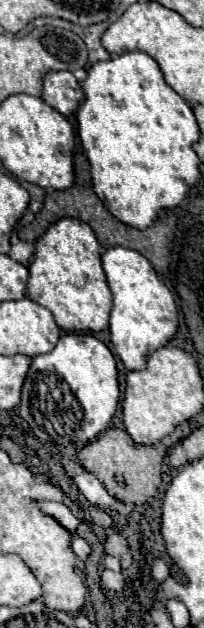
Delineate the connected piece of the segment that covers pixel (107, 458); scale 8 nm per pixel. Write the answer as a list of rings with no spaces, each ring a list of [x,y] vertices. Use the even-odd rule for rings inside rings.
[[[108,428],[102,436],[98,436],[94,442],[90,442],[78,452],[78,460],[88,472],[92,472],[106,486],[108,494],[114,496],[116,500],[124,504],[146,504],[158,492],[158,486],[162,482],[160,474],[166,448],[168,446],[164,442],[158,446],[136,444],[128,436],[128,432],[120,428]],[[118,474],[124,478],[124,484],[116,482]]]

